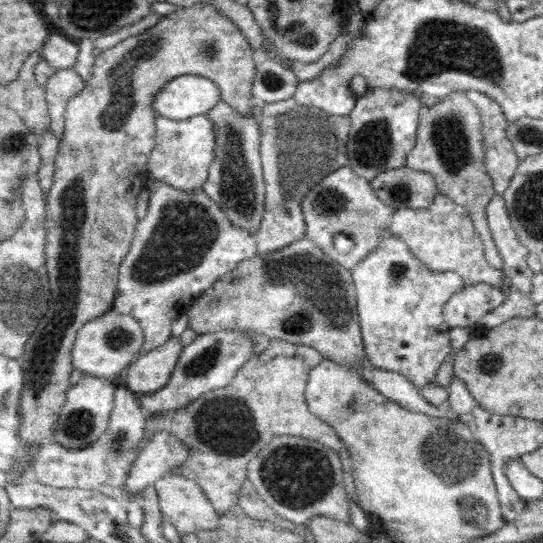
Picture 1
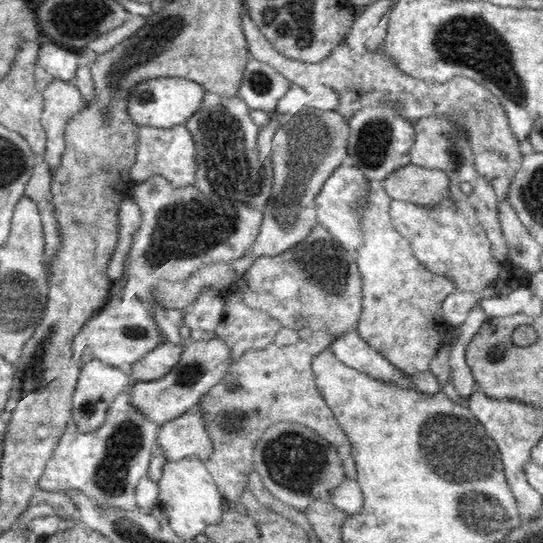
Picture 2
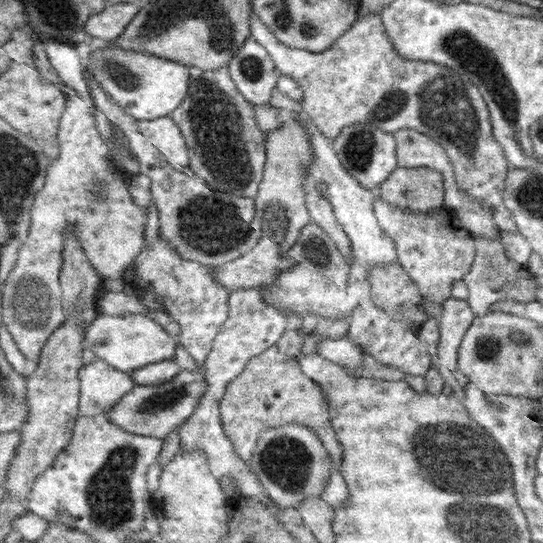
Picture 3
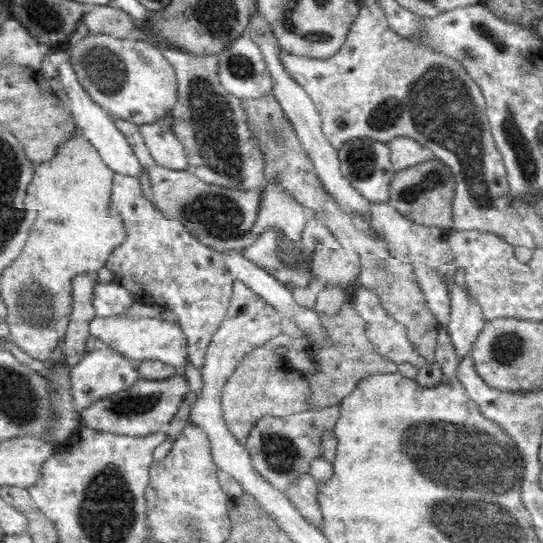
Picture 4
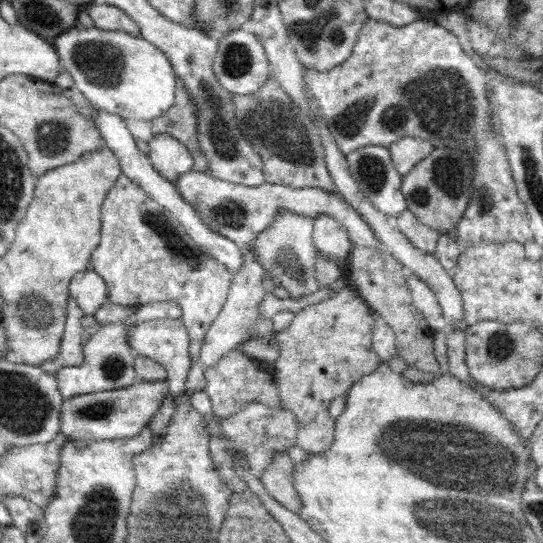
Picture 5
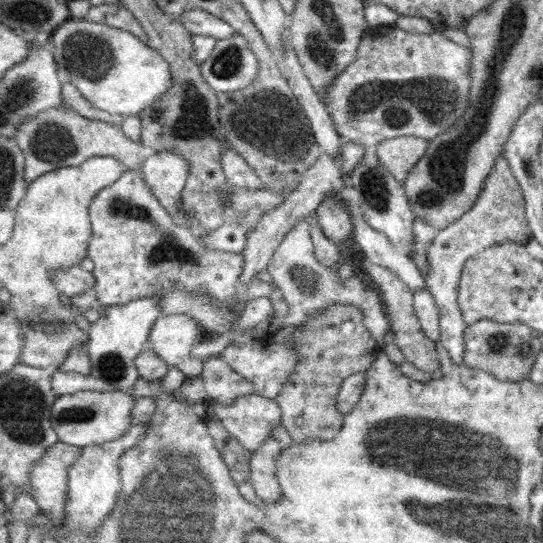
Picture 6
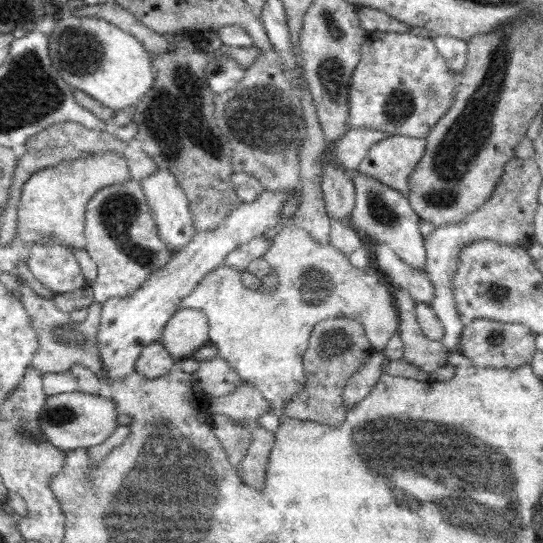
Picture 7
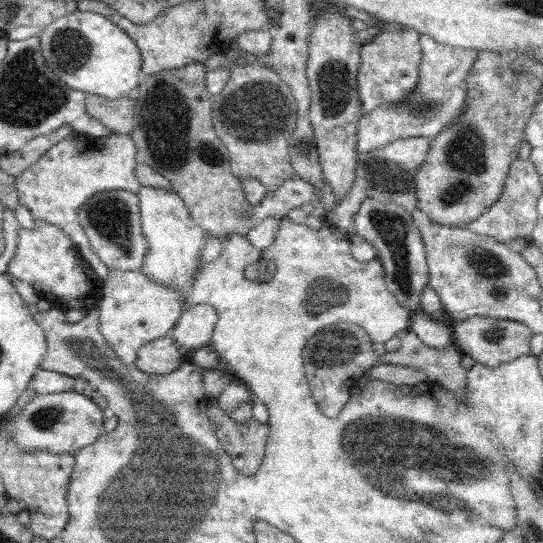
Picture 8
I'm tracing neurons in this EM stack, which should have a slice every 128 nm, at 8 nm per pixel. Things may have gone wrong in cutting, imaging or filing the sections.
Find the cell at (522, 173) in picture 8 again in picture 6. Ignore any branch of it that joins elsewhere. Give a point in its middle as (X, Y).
(499, 216)

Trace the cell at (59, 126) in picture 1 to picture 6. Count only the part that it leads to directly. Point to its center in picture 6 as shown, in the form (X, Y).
(53, 228)

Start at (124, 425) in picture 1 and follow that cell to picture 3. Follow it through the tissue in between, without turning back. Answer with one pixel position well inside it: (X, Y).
(101, 479)

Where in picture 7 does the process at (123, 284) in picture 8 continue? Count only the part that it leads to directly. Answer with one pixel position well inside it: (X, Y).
(128, 324)

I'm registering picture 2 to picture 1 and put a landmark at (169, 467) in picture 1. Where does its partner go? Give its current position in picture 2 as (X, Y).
(175, 461)

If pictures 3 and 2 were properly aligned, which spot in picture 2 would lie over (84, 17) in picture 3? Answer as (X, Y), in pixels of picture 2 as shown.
(85, 27)

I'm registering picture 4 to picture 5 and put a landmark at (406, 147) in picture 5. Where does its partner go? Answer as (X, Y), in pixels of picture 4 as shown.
(399, 146)

